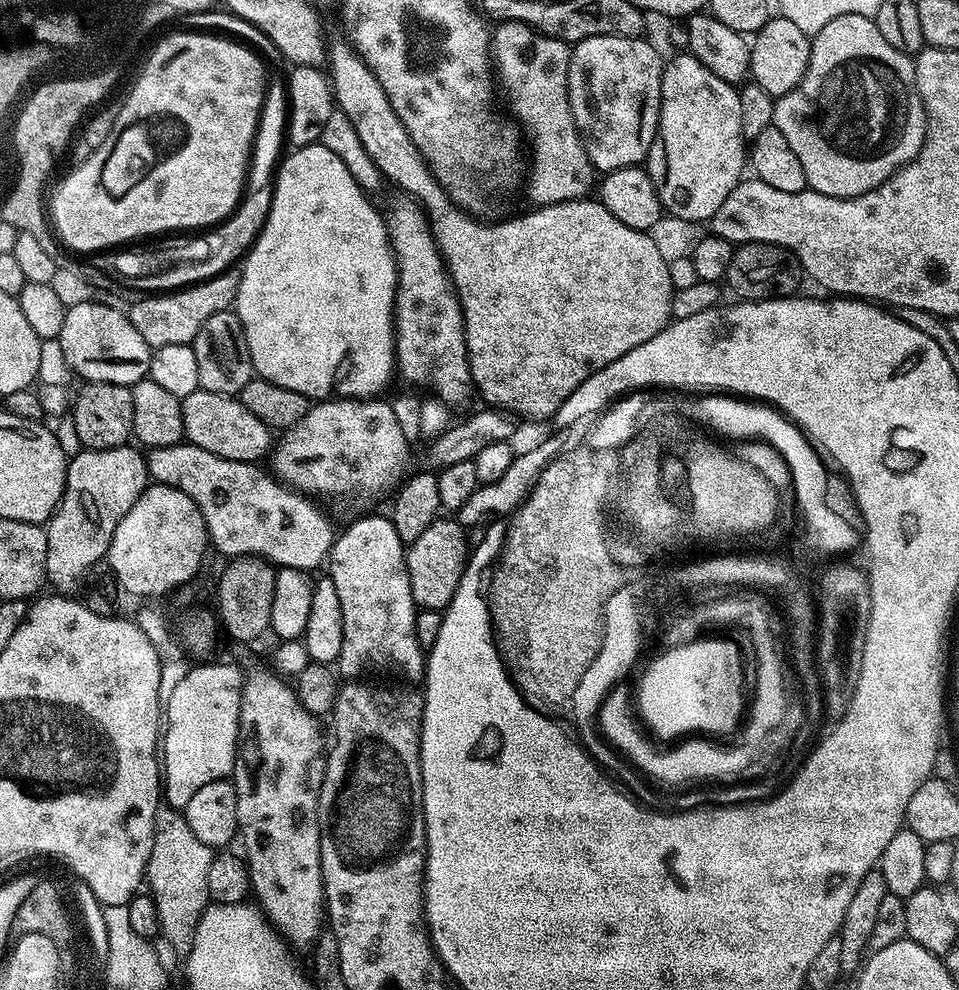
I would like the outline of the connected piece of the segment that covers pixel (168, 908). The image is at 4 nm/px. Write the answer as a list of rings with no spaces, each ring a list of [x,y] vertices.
[[[161,802],[158,806],[154,814],[154,826],[154,846],[148,859],[146,888],[158,906],[163,939],[172,943],[174,951],[187,954],[192,948],[200,916],[210,904],[206,874],[210,870],[214,850],[206,846],[206,842],[198,842],[198,838],[186,826],[183,811],[167,802]]]

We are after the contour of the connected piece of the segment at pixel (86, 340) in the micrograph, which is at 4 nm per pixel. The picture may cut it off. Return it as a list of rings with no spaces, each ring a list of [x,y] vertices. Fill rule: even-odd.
[[[83,304],[68,309],[66,322],[62,322],[62,334],[58,339],[62,346],[62,354],[66,354],[66,362],[77,377],[81,376],[79,378],[81,381],[97,380],[98,382],[131,386],[147,377],[153,349],[149,348],[148,343],[142,338],[142,334],[138,334],[138,330],[134,330],[134,326],[128,321],[127,315],[110,306]]]

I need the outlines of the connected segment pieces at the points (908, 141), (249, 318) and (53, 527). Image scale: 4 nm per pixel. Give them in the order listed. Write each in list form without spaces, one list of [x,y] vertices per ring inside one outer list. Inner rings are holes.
[[[842,14],[840,17],[834,18],[811,37],[811,42],[810,62],[806,66],[806,74],[797,88],[776,100],[772,127],[782,130],[782,135],[785,136],[790,150],[794,150],[794,155],[798,157],[798,162],[806,174],[806,182],[811,191],[834,198],[861,196],[874,190],[882,182],[886,182],[898,169],[912,161],[924,144],[924,107],[916,89],[916,65],[909,53],[894,50],[894,46],[890,46],[890,42],[886,42],[886,38],[882,38],[882,30],[878,30],[875,19],[862,17],[860,14]]]
[[[317,142],[314,144],[308,144],[304,148],[298,148],[289,151],[289,156],[285,155],[283,159],[279,161],[278,171],[274,177],[274,187],[272,190],[272,205],[270,206],[270,214],[266,218],[263,230],[260,231],[260,237],[256,239],[255,244],[247,251],[242,260],[242,271],[240,274],[240,285],[238,286],[238,294],[236,295],[236,302],[234,305],[234,311],[236,317],[240,319],[240,325],[244,331],[244,337],[246,338],[246,346],[250,350],[250,358],[252,359],[252,371],[259,379],[269,380],[274,382],[274,386],[286,386],[286,390],[298,390],[298,394],[307,396],[309,401],[319,402],[321,400],[329,399],[333,395],[332,392],[336,388],[336,375],[340,372],[340,392],[339,395],[344,398],[376,398],[381,395],[380,392],[388,384],[388,378],[394,374],[394,307],[396,304],[396,264],[392,257],[392,248],[388,242],[388,231],[386,220],[383,215],[380,216],[376,213],[376,208],[371,204],[369,193],[365,192],[358,186],[357,182],[354,182],[354,178],[351,176],[350,170],[347,169],[346,163],[342,162],[338,155],[333,151],[328,150],[326,146]]]
[[[139,447],[89,448],[71,457],[60,504],[46,525],[47,583],[68,588],[79,576],[87,577],[92,567],[107,557],[114,530],[118,530],[118,522],[126,518],[126,510],[138,502],[149,483],[146,456]]]

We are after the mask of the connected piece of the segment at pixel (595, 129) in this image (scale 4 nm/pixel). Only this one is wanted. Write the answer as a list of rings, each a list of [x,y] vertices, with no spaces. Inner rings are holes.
[[[591,36],[582,42],[578,42],[572,48],[570,58],[570,70],[568,71],[568,97],[570,98],[570,110],[576,123],[577,130],[584,142],[584,149],[588,152],[588,160],[592,163],[597,173],[607,174],[619,168],[634,168],[643,165],[647,161],[649,152],[653,151],[658,140],[658,129],[660,126],[660,76],[664,73],[664,64],[656,53],[652,44],[647,44],[647,39],[622,38],[621,36]]]

